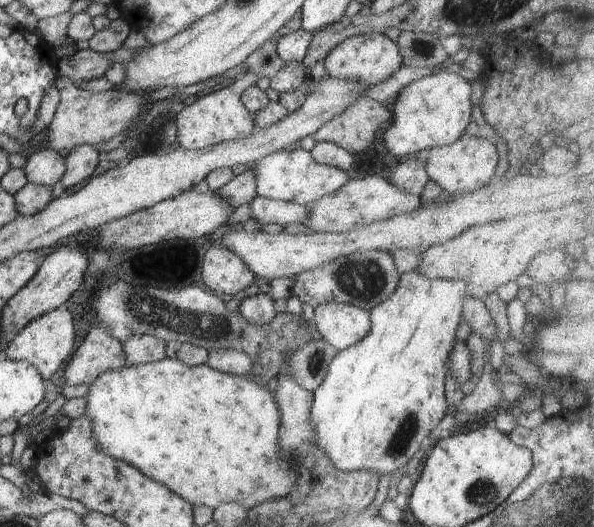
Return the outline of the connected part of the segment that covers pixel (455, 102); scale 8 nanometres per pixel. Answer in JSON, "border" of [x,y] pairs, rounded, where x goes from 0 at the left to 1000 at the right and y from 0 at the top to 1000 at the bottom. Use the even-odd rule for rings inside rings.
{"border":[[[761,137],[722,140],[677,163],[665,184],[663,228],[643,260],[650,283],[667,298],[697,298],[709,283],[764,271],[783,252],[793,228],[793,173],[795,159]]]}

